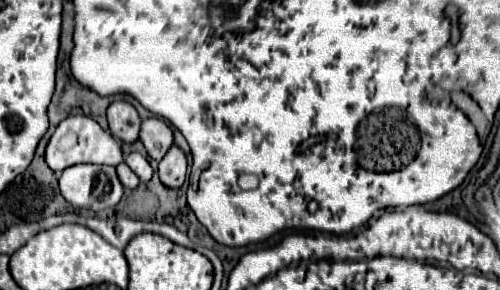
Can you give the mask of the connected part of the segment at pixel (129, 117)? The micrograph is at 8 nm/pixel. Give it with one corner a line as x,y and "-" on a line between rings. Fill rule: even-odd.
113,101
107,109
107,119
109,119
109,127
113,131
115,137
119,137
125,143
133,143
139,135
139,113
137,109
127,103
127,101

